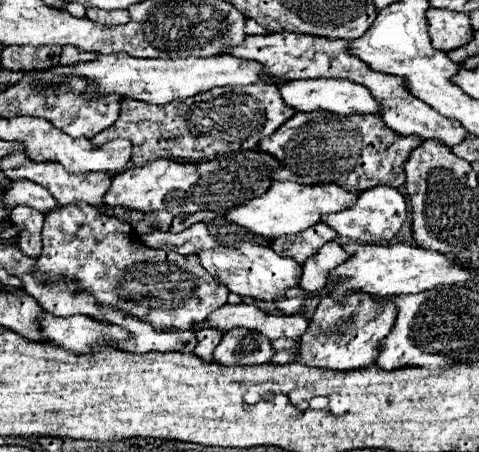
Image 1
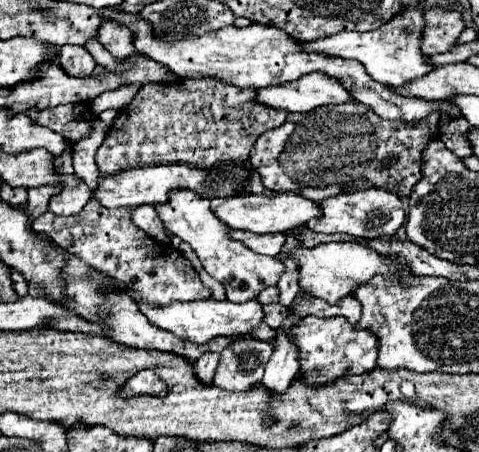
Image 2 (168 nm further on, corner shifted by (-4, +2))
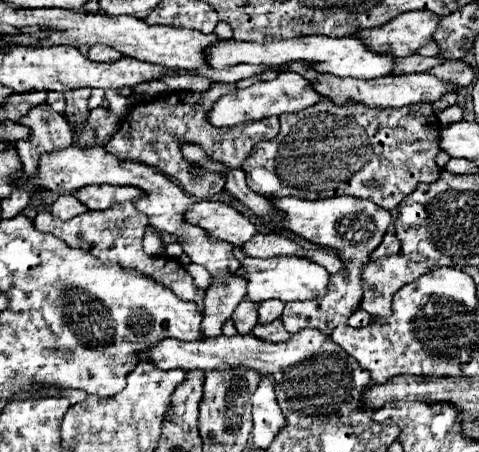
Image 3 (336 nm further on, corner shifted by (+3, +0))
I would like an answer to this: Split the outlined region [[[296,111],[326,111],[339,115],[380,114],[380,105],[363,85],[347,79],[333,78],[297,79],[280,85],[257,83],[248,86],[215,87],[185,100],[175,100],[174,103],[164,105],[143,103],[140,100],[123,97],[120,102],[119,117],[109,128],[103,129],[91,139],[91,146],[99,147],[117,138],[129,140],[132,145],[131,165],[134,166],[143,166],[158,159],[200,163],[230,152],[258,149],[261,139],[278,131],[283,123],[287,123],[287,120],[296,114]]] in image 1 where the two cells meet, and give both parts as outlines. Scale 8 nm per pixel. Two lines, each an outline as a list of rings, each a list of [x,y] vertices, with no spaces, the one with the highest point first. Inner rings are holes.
[[[297,79],[278,85],[287,107],[298,112],[326,111],[339,115],[380,114],[379,102],[366,87],[347,79]]]
[[[274,83],[215,87],[164,105],[123,97],[119,117],[91,139],[91,146],[99,147],[117,138],[129,140],[132,145],[131,165],[134,166],[158,159],[200,163],[230,152],[258,149],[261,139],[278,131],[294,114],[296,110],[287,107],[278,85]]]

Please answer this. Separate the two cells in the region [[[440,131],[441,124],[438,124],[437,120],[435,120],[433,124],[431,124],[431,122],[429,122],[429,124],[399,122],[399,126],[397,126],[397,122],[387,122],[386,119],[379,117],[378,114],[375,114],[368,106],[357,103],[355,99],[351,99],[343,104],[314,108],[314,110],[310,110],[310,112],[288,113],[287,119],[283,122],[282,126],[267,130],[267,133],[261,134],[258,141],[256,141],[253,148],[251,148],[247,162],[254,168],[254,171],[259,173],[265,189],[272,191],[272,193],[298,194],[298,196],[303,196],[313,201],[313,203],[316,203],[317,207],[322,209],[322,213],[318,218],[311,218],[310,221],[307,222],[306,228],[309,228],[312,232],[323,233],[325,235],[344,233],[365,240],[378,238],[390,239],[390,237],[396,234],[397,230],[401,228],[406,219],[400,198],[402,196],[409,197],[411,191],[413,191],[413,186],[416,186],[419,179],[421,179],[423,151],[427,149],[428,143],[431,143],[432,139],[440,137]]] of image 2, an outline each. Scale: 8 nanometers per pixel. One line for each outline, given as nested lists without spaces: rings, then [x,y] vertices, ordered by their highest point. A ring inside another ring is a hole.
[[[351,99],[343,104],[314,108],[314,110],[310,110],[310,112],[288,113],[287,119],[283,122],[282,126],[267,130],[267,133],[261,134],[258,141],[256,141],[253,148],[251,148],[247,162],[254,168],[254,171],[259,173],[265,189],[272,191],[272,193],[298,194],[298,196],[303,196],[313,201],[313,203],[331,196],[338,196],[338,194],[357,192],[375,187],[384,188],[384,190],[387,190],[390,194],[395,194],[395,196],[399,198],[402,196],[409,197],[411,191],[413,191],[413,186],[416,186],[417,182],[419,182],[419,179],[422,177],[423,151],[427,149],[428,143],[431,143],[432,139],[440,137],[440,131],[441,124],[438,124],[437,120],[435,120],[433,124],[431,124],[431,122],[429,122],[429,124],[399,122],[399,126],[397,126],[397,122],[387,122],[386,119],[379,117],[378,114],[375,114],[368,106],[357,103],[355,99]]]
[[[380,187],[338,194],[324,198],[316,205],[322,209],[322,213],[318,218],[311,218],[306,228],[325,235],[344,233],[365,240],[390,239],[406,219],[400,198]]]

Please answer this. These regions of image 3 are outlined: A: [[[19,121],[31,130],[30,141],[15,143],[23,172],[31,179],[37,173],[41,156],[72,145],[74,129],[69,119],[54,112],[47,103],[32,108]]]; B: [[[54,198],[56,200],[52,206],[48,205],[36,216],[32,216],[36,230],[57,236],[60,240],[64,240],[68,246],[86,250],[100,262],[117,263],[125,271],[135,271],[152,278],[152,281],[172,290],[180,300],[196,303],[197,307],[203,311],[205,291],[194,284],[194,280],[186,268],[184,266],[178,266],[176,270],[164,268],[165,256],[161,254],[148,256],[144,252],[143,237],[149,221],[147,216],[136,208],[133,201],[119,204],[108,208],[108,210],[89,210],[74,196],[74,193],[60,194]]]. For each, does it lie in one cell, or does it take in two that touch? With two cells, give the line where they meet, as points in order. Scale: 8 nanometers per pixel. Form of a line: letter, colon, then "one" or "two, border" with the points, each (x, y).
A: one
B: two, border (47, 207), (50, 214), (59, 219), (68, 219), (88, 209)

